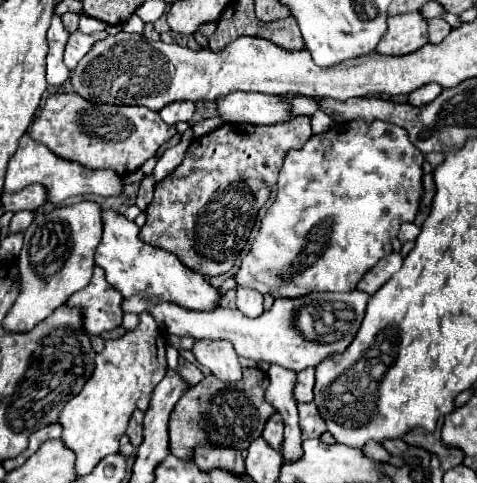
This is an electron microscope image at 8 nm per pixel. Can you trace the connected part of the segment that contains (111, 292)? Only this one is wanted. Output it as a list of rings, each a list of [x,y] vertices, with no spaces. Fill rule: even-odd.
[[[95,266],[89,286],[77,290],[67,306],[79,306],[85,316],[85,330],[89,334],[103,334],[121,326],[123,322],[123,296],[105,280],[105,272]]]

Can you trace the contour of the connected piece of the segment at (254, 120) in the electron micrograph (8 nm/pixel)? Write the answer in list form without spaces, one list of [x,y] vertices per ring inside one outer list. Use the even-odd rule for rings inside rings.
[[[231,92],[217,100],[217,114],[223,122],[233,124],[279,124],[295,114],[311,116],[317,106],[317,100],[307,96],[287,100],[269,94]]]

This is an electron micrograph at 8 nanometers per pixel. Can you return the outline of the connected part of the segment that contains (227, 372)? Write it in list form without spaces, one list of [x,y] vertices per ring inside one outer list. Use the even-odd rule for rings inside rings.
[[[199,340],[193,346],[193,354],[199,364],[207,366],[223,382],[239,382],[243,378],[243,368],[231,342]]]

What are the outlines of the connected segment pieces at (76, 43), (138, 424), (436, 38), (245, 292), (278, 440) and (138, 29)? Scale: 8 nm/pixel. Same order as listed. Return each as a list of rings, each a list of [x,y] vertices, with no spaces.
[[[79,30],[73,32],[67,40],[67,46],[65,46],[65,66],[69,70],[73,70],[77,66],[77,62],[89,52],[89,46],[93,46],[93,42],[97,42],[97,38],[105,38],[107,34],[101,32],[101,34],[93,34],[93,36],[87,36],[87,34],[81,34]]]
[[[137,410],[133,412],[131,420],[129,420],[129,428],[127,428],[127,436],[131,438],[131,444],[137,448],[143,442],[143,416],[145,412]]]
[[[431,18],[429,20],[429,42],[437,44],[441,42],[453,28],[443,18]]]
[[[237,288],[237,308],[249,318],[259,316],[263,312],[263,294],[255,288]]]
[[[275,412],[275,414],[267,420],[265,430],[263,430],[263,438],[267,440],[269,446],[281,450],[281,446],[283,446],[283,418],[281,418],[279,412]]]
[[[133,14],[125,24],[123,24],[123,30],[125,32],[135,32],[135,34],[143,34],[143,28],[145,28],[145,22],[137,16],[137,14]]]

